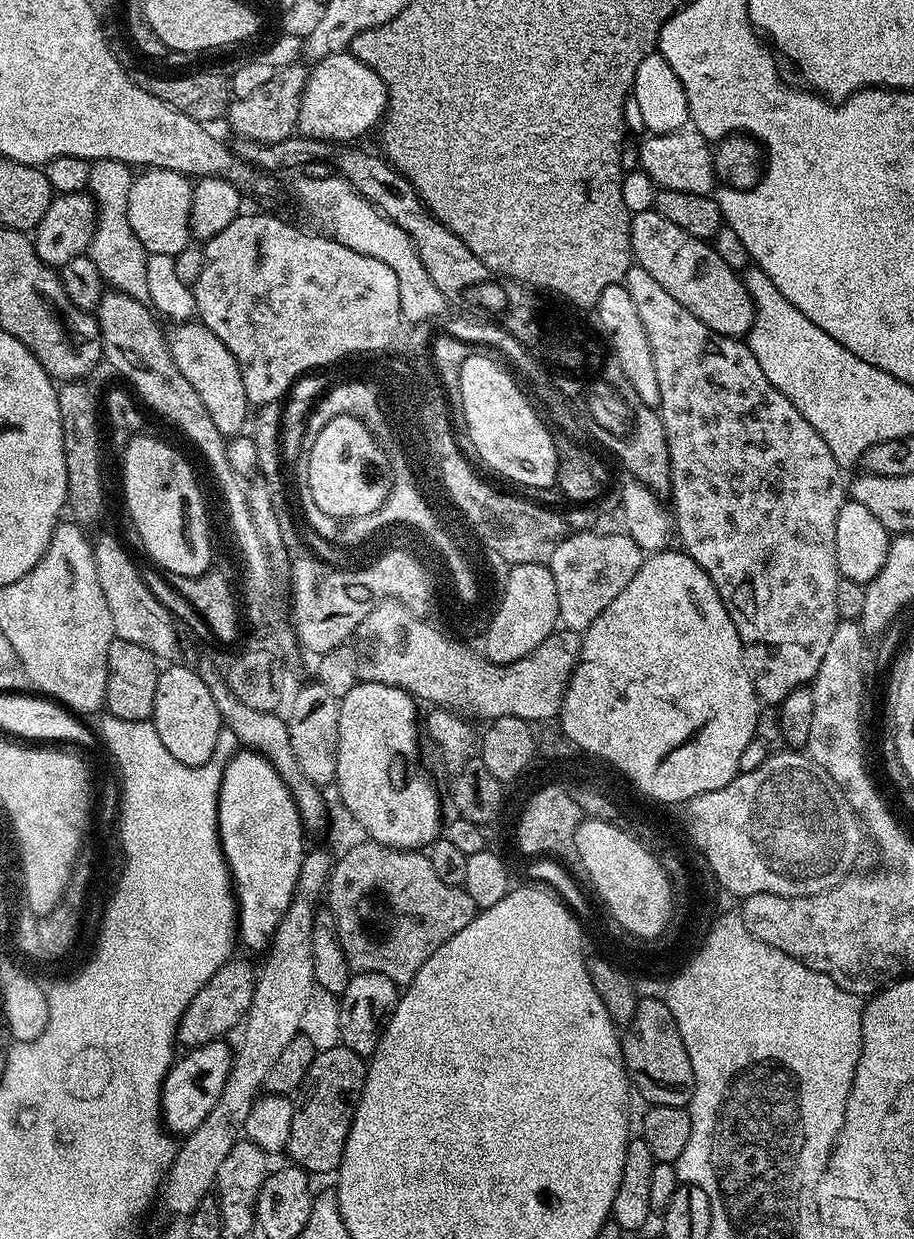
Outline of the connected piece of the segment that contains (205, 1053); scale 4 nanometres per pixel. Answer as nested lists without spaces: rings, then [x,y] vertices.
[[[221,1038],[206,1042],[197,1048],[189,1048],[183,1053],[185,1056],[181,1060],[179,1057],[169,1068],[160,1091],[160,1111],[167,1131],[173,1134],[187,1134],[198,1130],[198,1126],[202,1126],[206,1114],[210,1114],[210,1110],[214,1110],[214,1102],[218,1102],[218,1098],[222,1094],[222,1086],[226,1086],[226,1078],[230,1078],[232,1069],[234,1048],[233,1045],[228,1045],[228,1042],[227,1039]]]

